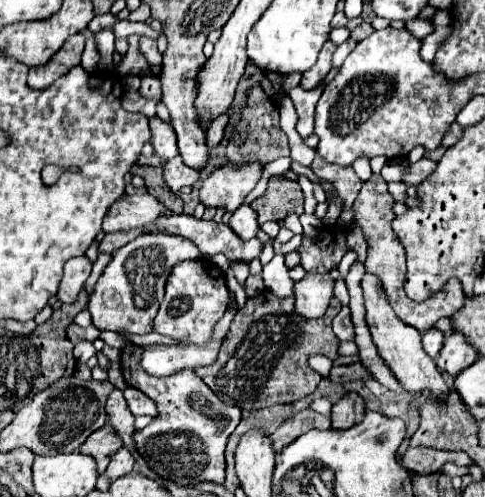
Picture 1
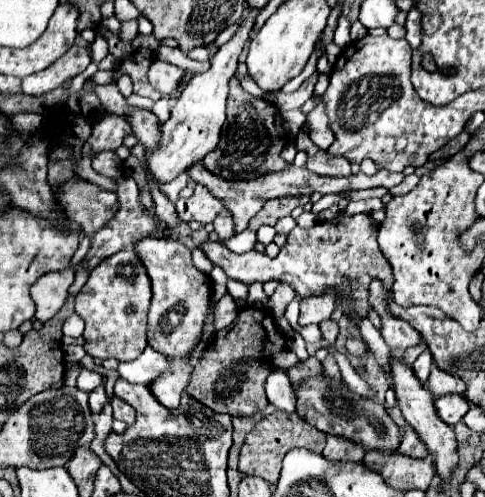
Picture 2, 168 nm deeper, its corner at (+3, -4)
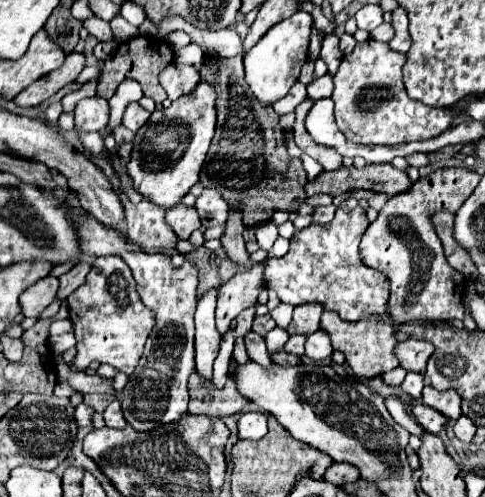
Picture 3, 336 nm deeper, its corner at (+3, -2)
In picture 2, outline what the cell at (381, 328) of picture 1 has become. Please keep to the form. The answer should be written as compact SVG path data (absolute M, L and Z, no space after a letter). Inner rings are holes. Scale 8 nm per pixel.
M399 359L391 361L391 377L395 383L395 395L397 395L397 405L403 411L405 421L413 427L413 431L419 435L419 439L425 443L429 455L433 457L433 467L435 467L435 475L441 481L451 479L457 463L459 463L459 455L457 455L457 441L455 441L455 433L453 427L449 427L447 423L443 423L437 417L437 411L433 407L433 395L421 385L421 381L413 375L413 369L405 363L401 363Z

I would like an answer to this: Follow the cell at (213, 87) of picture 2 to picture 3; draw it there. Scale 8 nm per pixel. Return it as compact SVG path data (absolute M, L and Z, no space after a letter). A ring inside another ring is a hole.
M203 79L191 93L175 99L169 109L153 111L149 123L137 131L129 159L129 175L135 189L153 203L173 207L199 181L201 165L215 135L215 99L215 87Z

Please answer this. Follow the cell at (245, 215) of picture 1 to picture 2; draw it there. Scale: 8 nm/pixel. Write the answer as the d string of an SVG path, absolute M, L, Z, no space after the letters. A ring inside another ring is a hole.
M227 209L219 211L219 215L215 217L213 225L215 225L215 233L219 235L219 239L221 239L221 241L225 241L225 239L233 237L233 219L231 219L231 215L229 215L229 211L227 211Z

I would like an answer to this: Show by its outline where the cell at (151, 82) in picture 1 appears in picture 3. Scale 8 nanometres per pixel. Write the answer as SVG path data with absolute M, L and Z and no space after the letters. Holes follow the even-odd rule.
M91 17L87 21L83 21L83 27L93 35L97 37L99 41L113 41L113 33L111 33L111 27L107 21L99 19L99 17Z

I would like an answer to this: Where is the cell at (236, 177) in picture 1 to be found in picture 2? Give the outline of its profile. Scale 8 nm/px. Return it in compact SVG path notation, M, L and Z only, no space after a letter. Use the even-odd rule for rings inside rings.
M203 185L195 187L195 193L189 199L179 199L175 203L175 211L181 221L197 221L201 225L207 225L215 219L215 215L223 209L223 203L213 197Z

